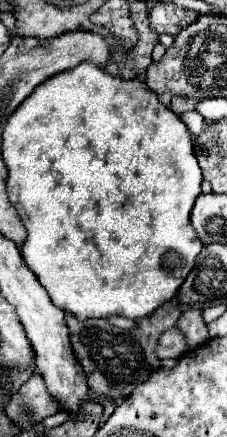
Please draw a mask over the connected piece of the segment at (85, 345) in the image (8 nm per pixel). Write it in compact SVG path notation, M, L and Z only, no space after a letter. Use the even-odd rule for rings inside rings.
M166 302L164 306L156 308L150 316L138 318L136 328L130 332L118 330L112 324L108 324L104 318L88 318L88 320L76 320L74 314L66 314L66 324L70 328L70 342L76 360L82 364L84 374L88 378L88 386L94 394L118 400L118 398L128 398L132 390L138 386L138 382L144 382L152 376L154 366L156 370L160 368L160 360L156 356L156 344L160 334L168 328L174 326L180 318L182 310Z

